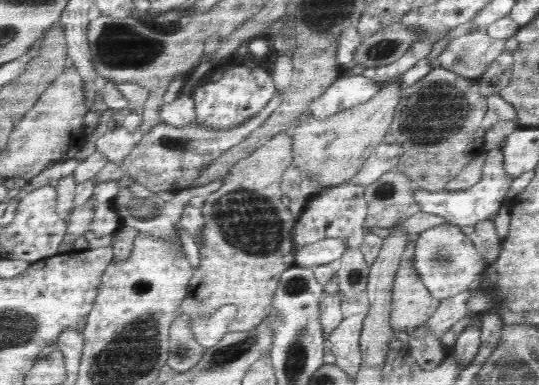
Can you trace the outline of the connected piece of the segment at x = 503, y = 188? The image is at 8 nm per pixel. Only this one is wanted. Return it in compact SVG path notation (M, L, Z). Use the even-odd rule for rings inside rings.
M493 148L485 153L485 165L483 165L483 175L481 175L479 183L475 183L470 189L429 192L421 190L416 184L413 187L417 204L423 212L441 216L447 220L448 224L463 228L475 226L479 221L485 221L489 217L496 217L499 209L507 203L505 197L512 181L512 177L504 172L502 151L499 148Z

